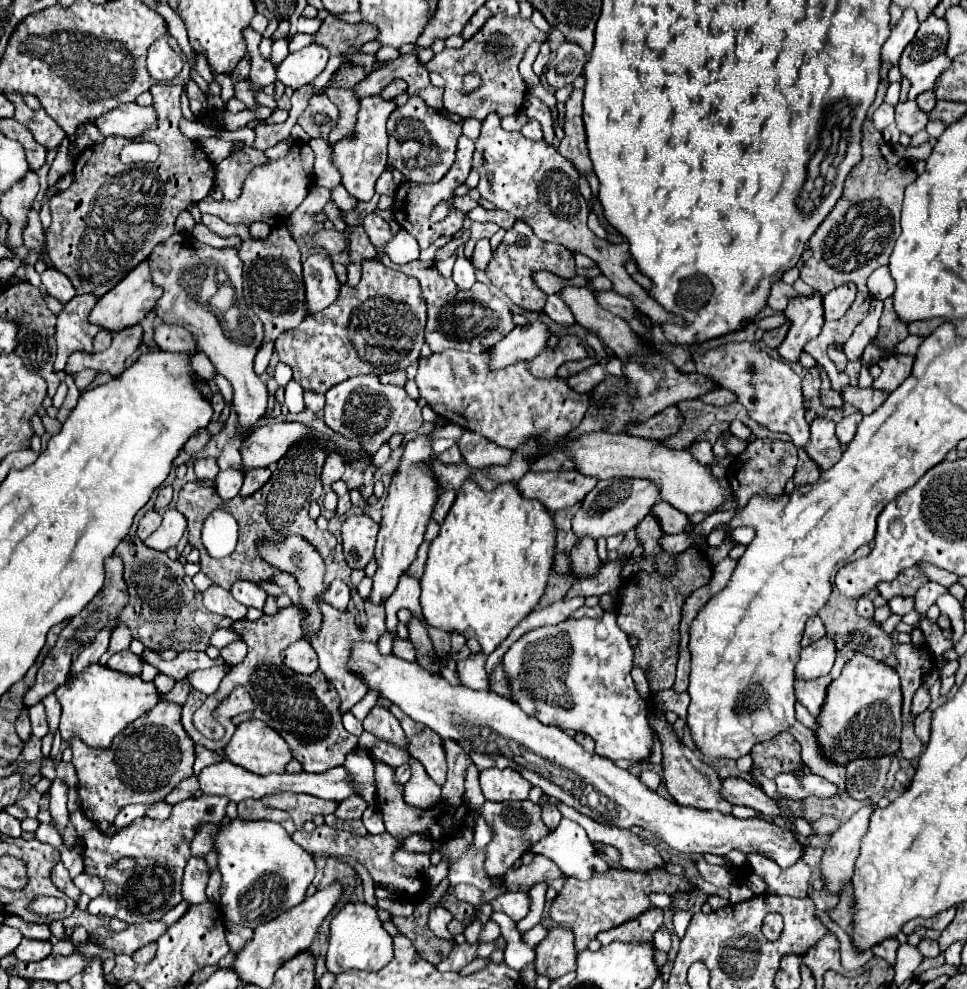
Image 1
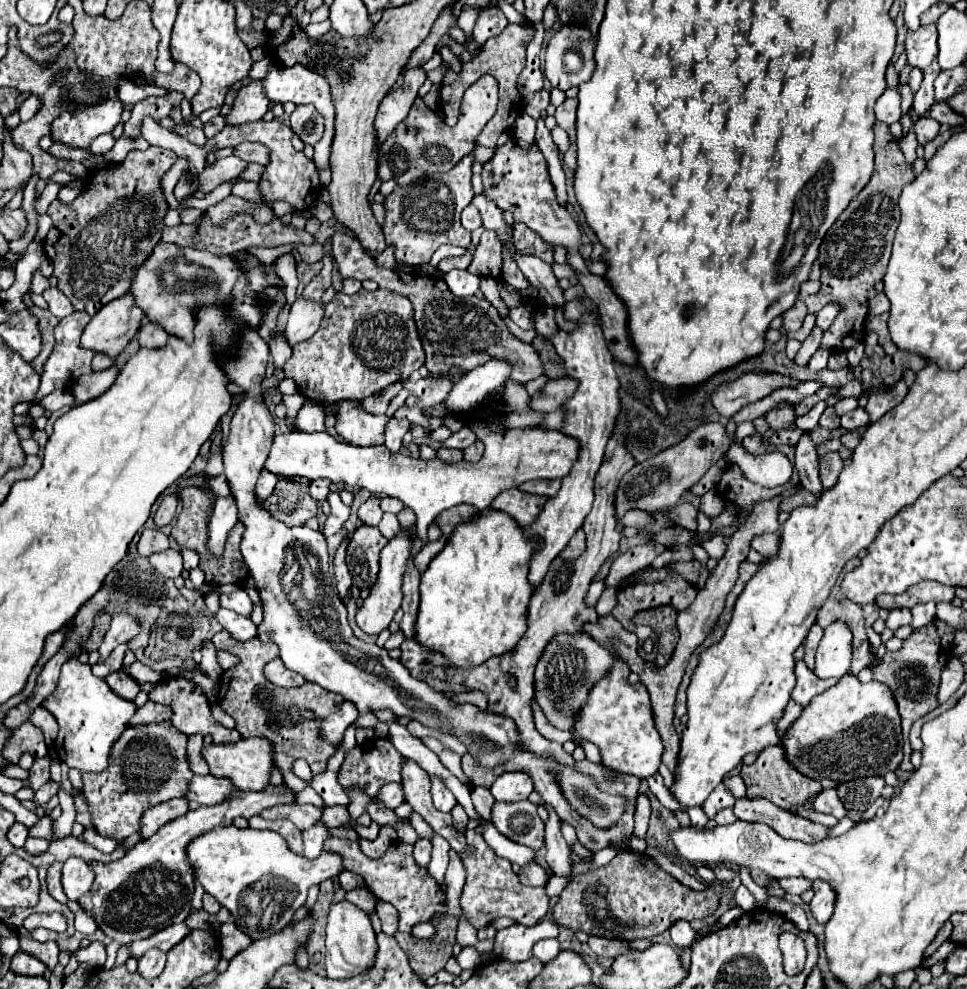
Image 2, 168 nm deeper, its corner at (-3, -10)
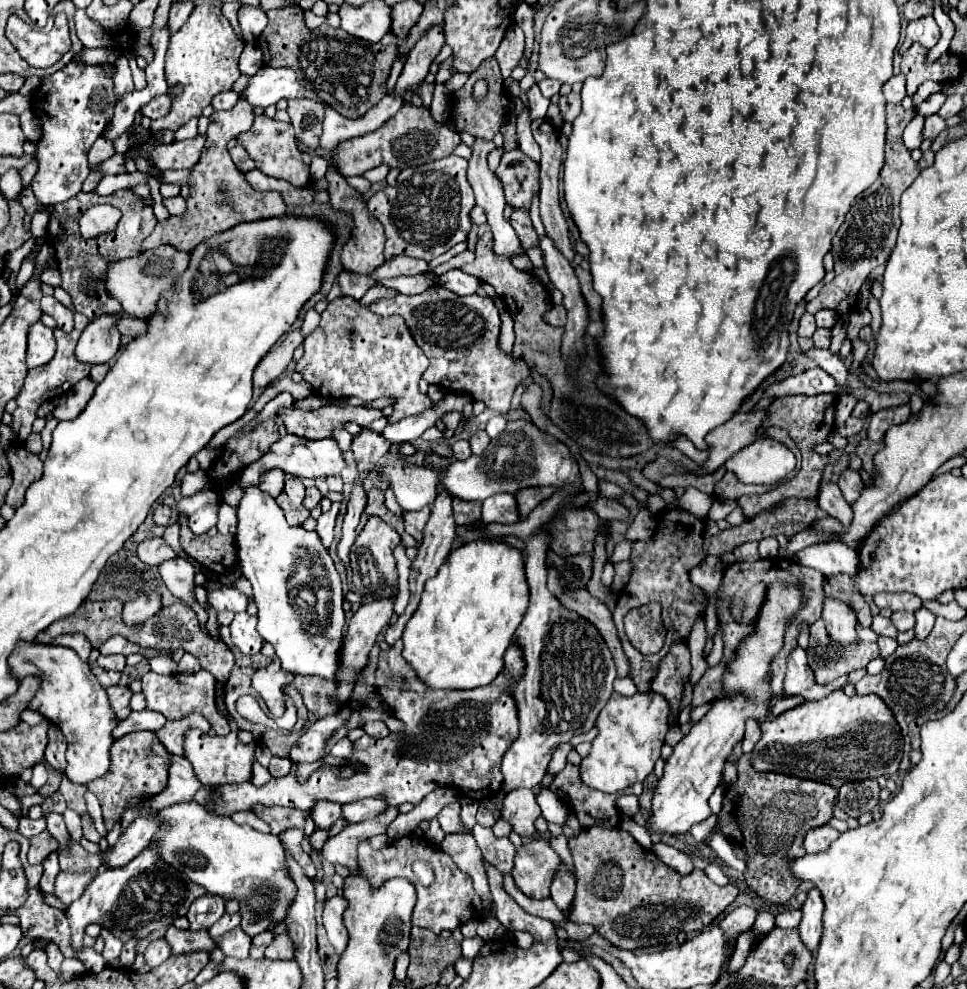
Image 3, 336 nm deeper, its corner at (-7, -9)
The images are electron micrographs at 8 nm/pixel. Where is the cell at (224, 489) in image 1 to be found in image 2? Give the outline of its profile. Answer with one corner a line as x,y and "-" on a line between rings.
234,496
218,498
214,506
214,514
208,524
208,552
214,558
222,558
226,538
236,522
238,522
238,508

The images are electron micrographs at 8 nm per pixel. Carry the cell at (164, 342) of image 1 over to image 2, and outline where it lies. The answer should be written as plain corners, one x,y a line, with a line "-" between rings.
152,322
144,324
144,326
140,328
140,332
138,332
138,342
140,342
140,346
142,346
142,348
150,348
150,350
166,346
168,338
170,338
170,334
168,334
166,330
162,330
158,324
152,324

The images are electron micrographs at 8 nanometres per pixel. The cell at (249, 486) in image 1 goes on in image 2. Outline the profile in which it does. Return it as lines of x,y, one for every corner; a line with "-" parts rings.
262,470
260,478
258,478
258,482
256,482
256,494
258,494
258,500
260,500
260,502
266,500
266,498
272,494
276,482
278,482
276,474
270,474
268,470

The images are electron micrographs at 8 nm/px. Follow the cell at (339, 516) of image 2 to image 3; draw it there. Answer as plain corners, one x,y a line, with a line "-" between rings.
332,503
330,511
322,513
322,515
316,519
316,529
314,529
314,531
318,533
318,537
320,537
320,541
322,541
322,545
324,545
326,549
330,547
330,543
332,543
332,539
334,539
334,521
336,521
338,511
340,511
340,503

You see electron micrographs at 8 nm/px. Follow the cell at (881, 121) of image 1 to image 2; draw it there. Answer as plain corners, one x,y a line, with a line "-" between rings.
896,88
884,90
884,94
876,102
876,120
890,126
890,124
898,122
900,116
902,116
902,110
900,110
900,92

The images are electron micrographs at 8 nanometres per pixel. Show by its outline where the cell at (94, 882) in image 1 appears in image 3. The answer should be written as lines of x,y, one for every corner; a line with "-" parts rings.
60,873
56,877
54,895
68,907
72,901
76,901
82,895
92,877
94,873

